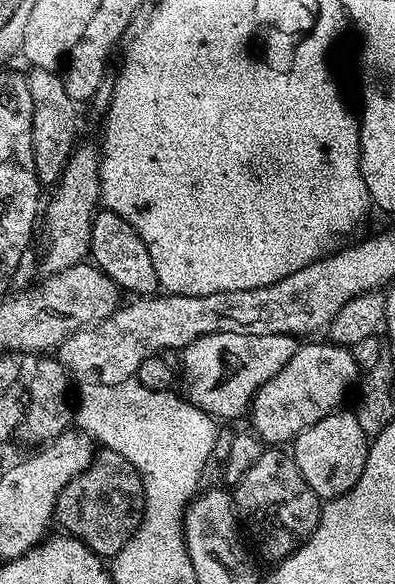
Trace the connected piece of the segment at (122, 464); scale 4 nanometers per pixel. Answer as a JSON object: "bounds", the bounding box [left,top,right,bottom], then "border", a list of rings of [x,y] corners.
{"bounds":[54,449,145,557],"border":[[[102,449],[87,471],[64,485],[54,502],[54,517],[63,532],[86,543],[98,555],[113,557],[138,532],[145,508],[142,475],[120,453]]]}

